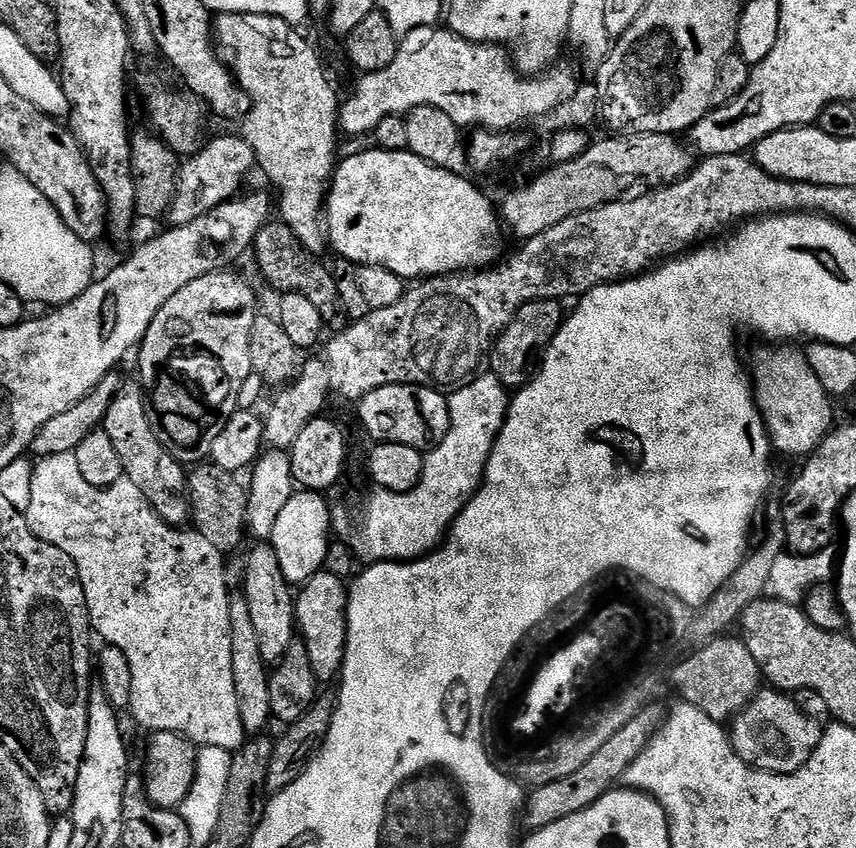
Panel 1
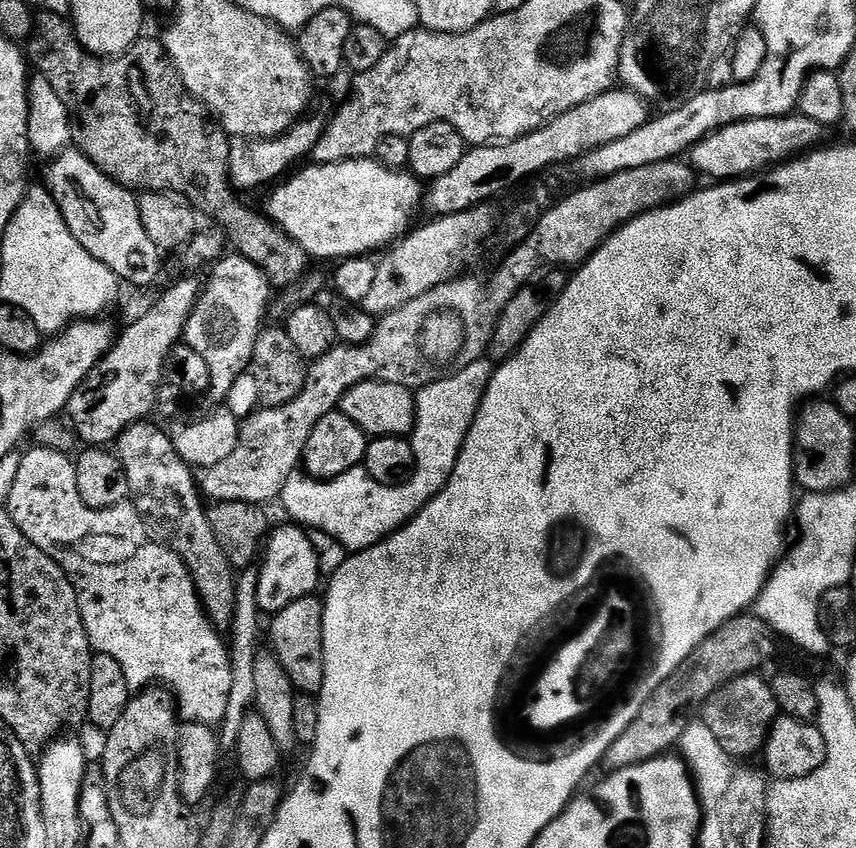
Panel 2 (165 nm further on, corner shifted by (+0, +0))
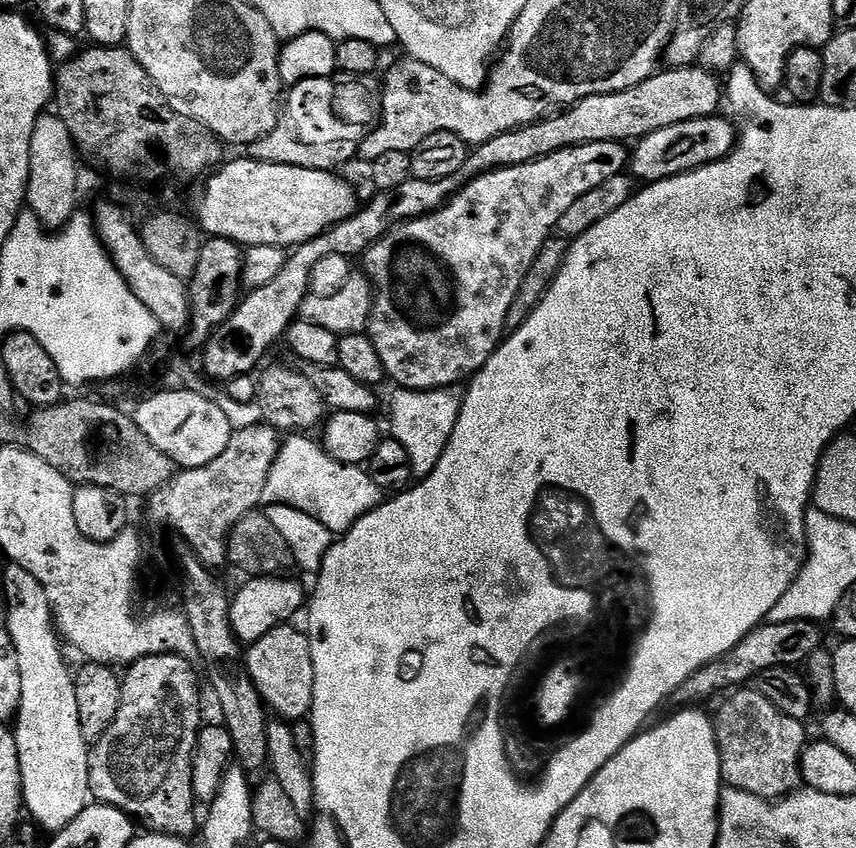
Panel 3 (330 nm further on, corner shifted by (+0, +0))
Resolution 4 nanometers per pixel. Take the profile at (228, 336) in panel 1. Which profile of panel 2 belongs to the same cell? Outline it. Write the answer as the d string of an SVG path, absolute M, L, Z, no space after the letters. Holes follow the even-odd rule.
M235 254L225 255L211 265L208 281L203 281L200 297L190 314L184 331L183 343L188 344L189 353L204 352L204 359L212 364L212 376L218 386L229 386L239 375L247 373L252 363L254 346L265 327L264 315L268 312L268 299L274 295L274 289L268 279L246 258Z

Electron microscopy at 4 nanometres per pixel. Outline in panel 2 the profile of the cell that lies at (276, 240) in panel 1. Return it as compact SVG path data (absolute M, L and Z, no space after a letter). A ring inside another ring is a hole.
M42 12L36 16L36 25L32 31L30 41L30 60L35 71L54 86L54 94L66 102L68 113L74 121L75 147L102 174L109 176L124 188L137 194L145 192L170 192L183 194L188 203L197 213L213 216L219 227L226 233L226 240L234 247L235 255L246 258L262 270L268 283L276 290L291 290L308 275L310 271L310 257L284 228L279 228L267 215L247 208L239 200L237 189L232 187L230 178L230 137L203 104L196 101L186 90L182 78L177 74L159 39L147 40L141 38L129 52L122 56L101 58L88 52L78 42L76 31L72 28L71 19Z

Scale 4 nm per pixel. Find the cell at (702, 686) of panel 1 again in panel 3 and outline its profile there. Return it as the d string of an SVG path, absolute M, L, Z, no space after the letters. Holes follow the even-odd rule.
M752 686L733 691L725 700L728 701L721 706L720 713L715 713L714 716L716 740L720 744L720 774L723 783L727 787L761 796L764 800L774 801L791 796L802 784L800 759L810 740L810 736L804 733L805 725L799 720L787 717L782 710L774 706L774 702L767 700Z

